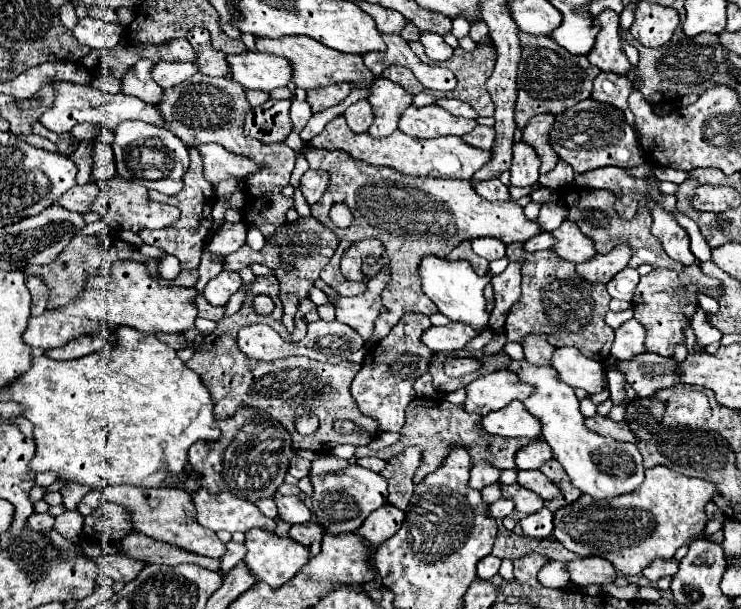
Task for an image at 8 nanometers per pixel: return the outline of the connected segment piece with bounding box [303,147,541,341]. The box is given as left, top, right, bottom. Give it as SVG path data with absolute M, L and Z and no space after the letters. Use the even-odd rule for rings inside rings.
M305 147L305 159L309 161L309 169L323 169L329 173L329 187L323 193L323 199L317 203L319 207L311 207L313 217L317 217L325 227L329 227L335 235L341 237L341 245L337 247L333 255L333 259L323 267L319 277L321 281L325 281L331 289L335 289L339 295L359 295L366 291L366 283L363 281L347 281L347 277L343 277L341 269L339 269L339 261L343 257L343 251L347 251L353 243L359 242L359 239L381 239L388 258L391 259L391 283L385 287L385 309L387 309L387 322L375 321L373 341L381 341L387 336L391 327L401 319L401 315L405 313L425 313L425 315L433 315L437 313L437 307L433 305L433 301L423 293L421 289L421 277L419 277L419 263L425 255L435 255L435 257L447 257L447 253L451 249L455 249L461 241L467 239L475 239L475 237L495 237L503 243L523 243L527 239L531 239L533 235L539 235L539 225L535 221L529 221L523 215L523 209L513 203L513 201L487 201L483 197L479 197L477 193L473 193L473 185L471 181L453 181L453 179L433 179L433 177L413 177L413 175L403 175L391 167L373 167L365 161L357 161L353 157L349 157L343 151L329 151L325 153L323 149L309 149ZM335 203L343 203L349 209L353 209L353 223L347 229L339 229L331 223L329 219L329 209Z

